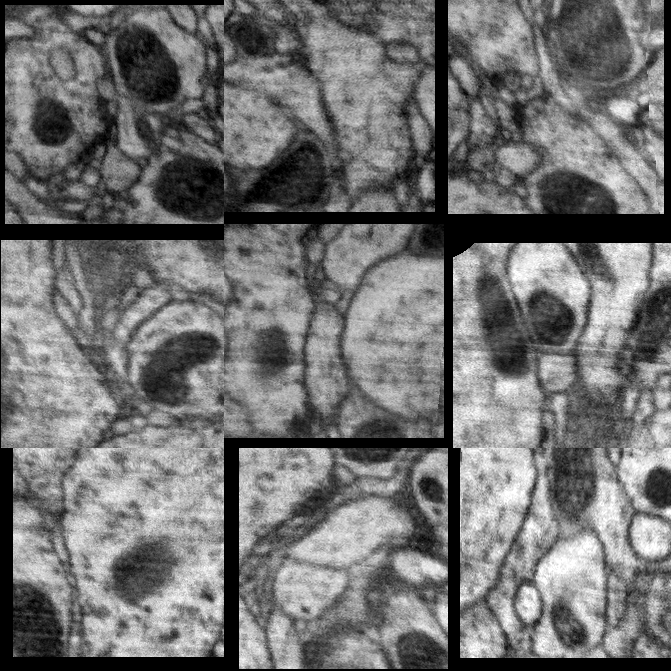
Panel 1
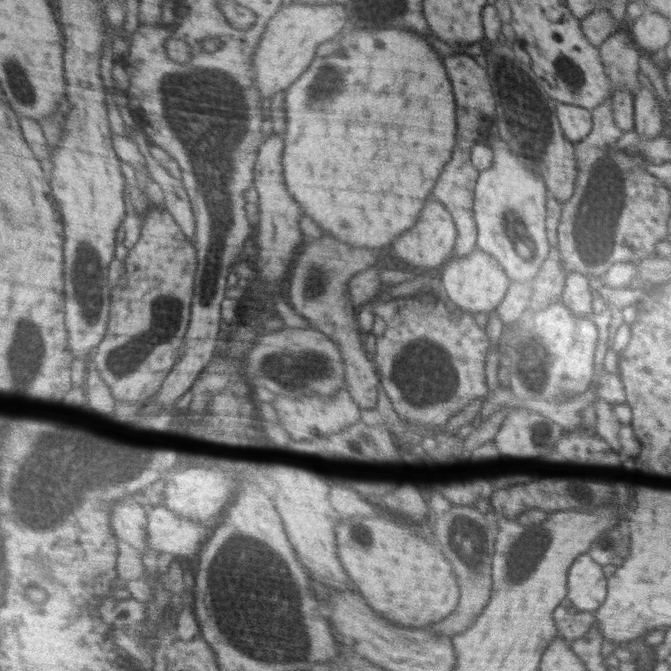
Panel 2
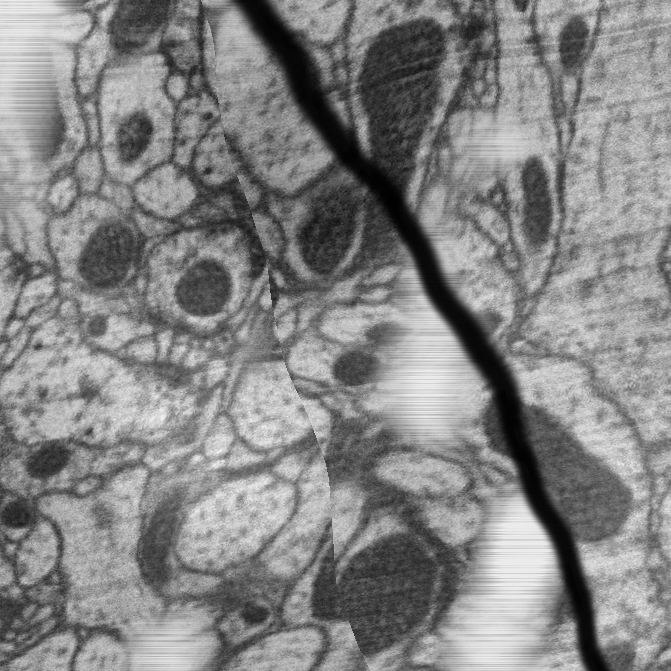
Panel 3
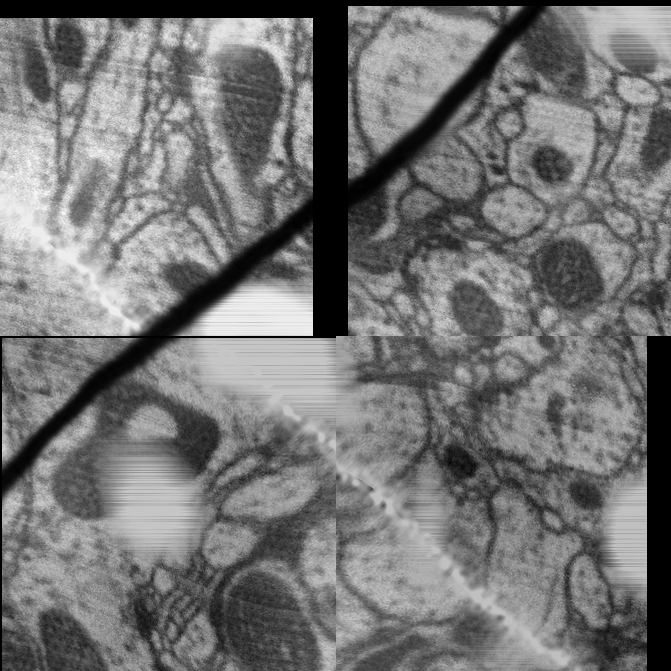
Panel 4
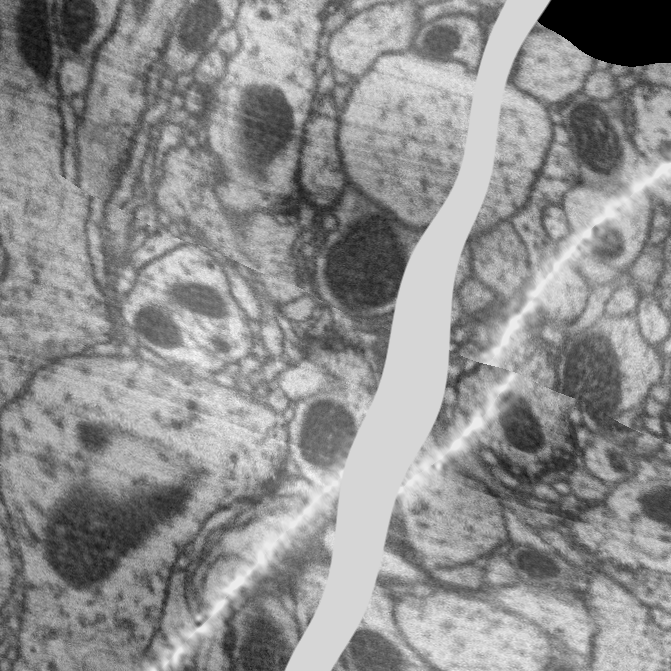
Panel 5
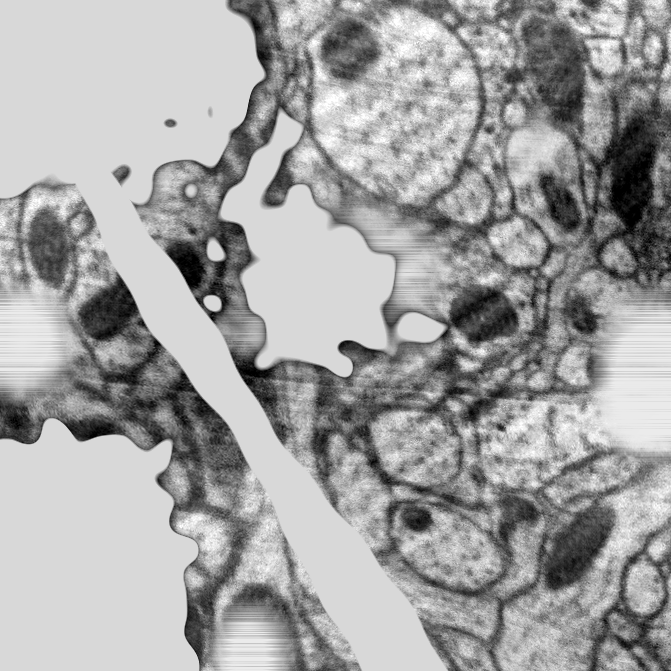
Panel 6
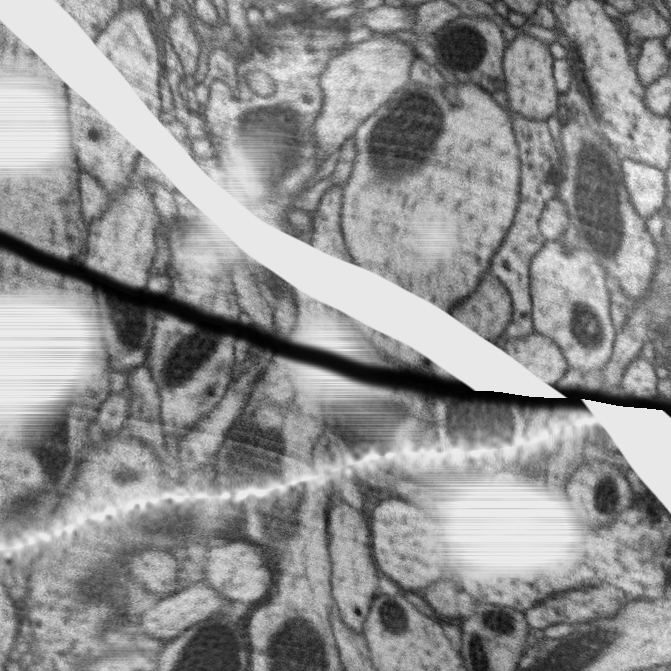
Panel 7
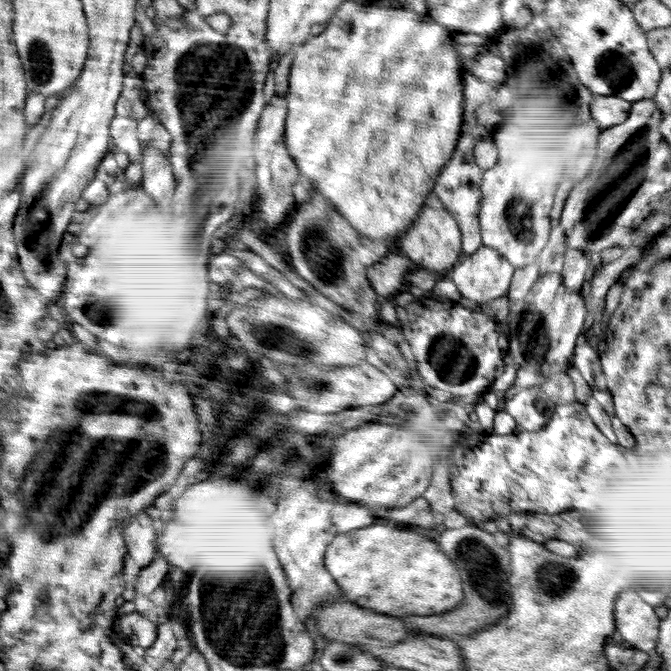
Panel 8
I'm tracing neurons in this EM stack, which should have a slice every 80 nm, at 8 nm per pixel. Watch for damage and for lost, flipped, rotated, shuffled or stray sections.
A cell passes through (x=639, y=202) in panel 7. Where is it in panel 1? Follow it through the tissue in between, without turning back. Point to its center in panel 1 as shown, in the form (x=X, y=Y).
(x=656, y=539)

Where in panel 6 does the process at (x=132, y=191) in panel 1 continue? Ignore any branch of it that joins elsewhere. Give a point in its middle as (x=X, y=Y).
(x=524, y=439)

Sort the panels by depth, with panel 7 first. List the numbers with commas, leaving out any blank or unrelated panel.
7, 6, 2, 8, 3, 4, 5, 1

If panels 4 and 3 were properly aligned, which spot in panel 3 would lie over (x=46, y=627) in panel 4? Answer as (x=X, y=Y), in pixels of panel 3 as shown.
(x=632, y=655)

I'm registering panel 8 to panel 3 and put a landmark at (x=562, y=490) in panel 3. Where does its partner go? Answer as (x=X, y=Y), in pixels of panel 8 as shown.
(x=70, y=487)

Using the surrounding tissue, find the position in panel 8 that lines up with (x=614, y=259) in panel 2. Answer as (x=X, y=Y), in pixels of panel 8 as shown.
(x=611, y=239)

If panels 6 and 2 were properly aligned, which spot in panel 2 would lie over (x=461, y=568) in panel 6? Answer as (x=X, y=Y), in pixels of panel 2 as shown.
(x=412, y=603)

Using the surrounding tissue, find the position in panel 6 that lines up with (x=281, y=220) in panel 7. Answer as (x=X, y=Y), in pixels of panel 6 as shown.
(x=246, y=133)

